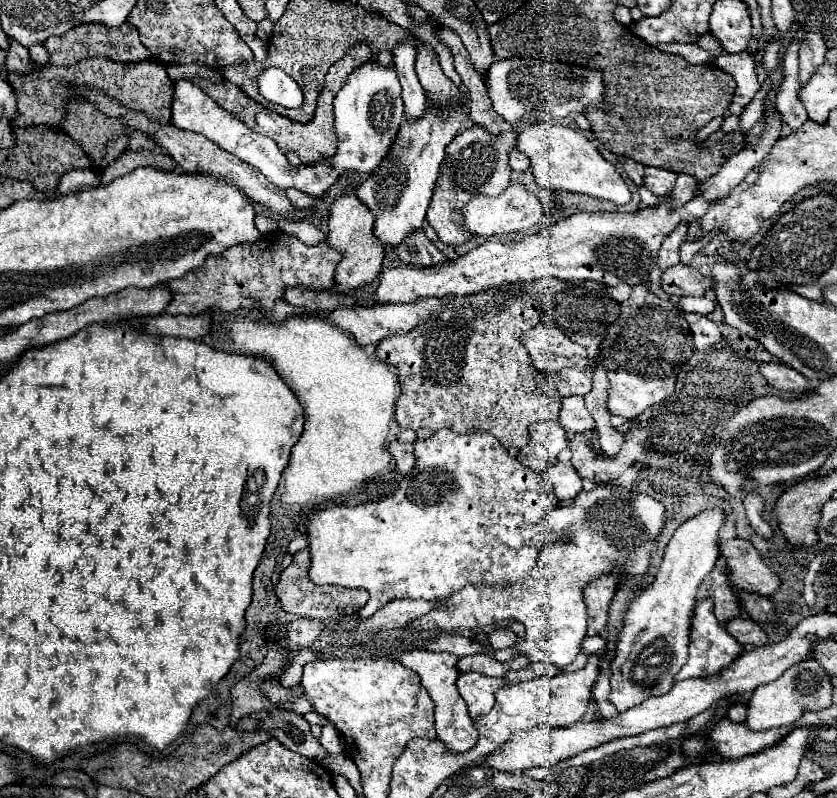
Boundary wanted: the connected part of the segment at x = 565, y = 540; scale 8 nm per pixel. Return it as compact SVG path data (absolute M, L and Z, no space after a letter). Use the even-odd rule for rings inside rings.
M598 484L594 490L580 492L576 496L576 502L572 506L572 516L568 516L568 520L564 520L564 528L550 532L550 536L546 538L546 542L542 544L542 548L538 552L536 566L532 568L532 572L528 572L524 582L512 584L508 588L488 588L484 584L462 588L460 592L446 598L446 602L440 608L424 614L420 620L410 622L410 626L418 628L418 630L434 630L436 628L440 632L458 632L458 630L482 628L490 622L498 622L504 618L518 620L526 626L524 642L518 642L508 650L494 650L492 652L494 660L510 662L516 656L526 656L530 662L548 662L554 666L568 666L574 662L576 654L580 652L580 644L584 640L584 630L586 630L586 604L582 600L584 586L590 580L594 580L596 576L600 576L604 572L612 572L612 570L614 572L620 570L624 574L630 574L632 578L644 576L648 572L648 562L658 548L656 538L664 526L664 520L666 518L664 518L662 504L652 500L650 496L646 496L646 494L622 494L620 496L620 492L616 492L616 486ZM614 552L618 556L626 554L624 560L616 560Z

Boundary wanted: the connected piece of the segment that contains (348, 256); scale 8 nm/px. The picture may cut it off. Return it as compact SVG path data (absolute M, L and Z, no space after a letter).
M350 188L346 190L340 198L334 200L328 216L328 244L336 248L338 252L344 252L344 258L340 260L336 268L336 288L332 292L336 294L346 294L354 292L356 288L362 288L364 284L372 282L382 266L384 260L384 246L374 234L374 214L370 208L356 196L356 190Z

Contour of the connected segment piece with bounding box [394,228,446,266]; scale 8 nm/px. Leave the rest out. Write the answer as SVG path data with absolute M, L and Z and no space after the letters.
M418 228L412 236L404 238L404 244L394 248L400 262L408 266L432 266L446 262L446 256L426 238L424 230Z

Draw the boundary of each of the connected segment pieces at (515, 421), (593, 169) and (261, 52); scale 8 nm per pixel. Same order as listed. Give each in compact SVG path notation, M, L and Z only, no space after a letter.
M526 296L526 310L512 310L512 300L508 308L500 312L492 302L476 302L476 308L444 308L444 318L436 316L430 322L418 324L412 332L392 334L378 344L376 356L396 366L400 372L402 394L396 402L396 422L402 428L418 430L448 428L454 432L476 432L484 430L498 438L504 448L522 448L528 444L528 426L532 422L556 420L560 410L560 394L554 382L546 380L544 372L538 372L530 366L528 352L520 342L520 336L540 322L540 308L536 300Z
M530 122L520 130L516 130L514 146L530 158L532 174L542 188L582 192L582 194L610 200L618 206L630 202L630 190L624 178L616 172L616 168L608 160L602 158L596 146L580 130L546 124L546 122Z
M240 34L240 38L248 44L248 48L254 52L254 58L256 62L262 62L266 58L266 42L262 42L258 36L246 36L246 34Z

